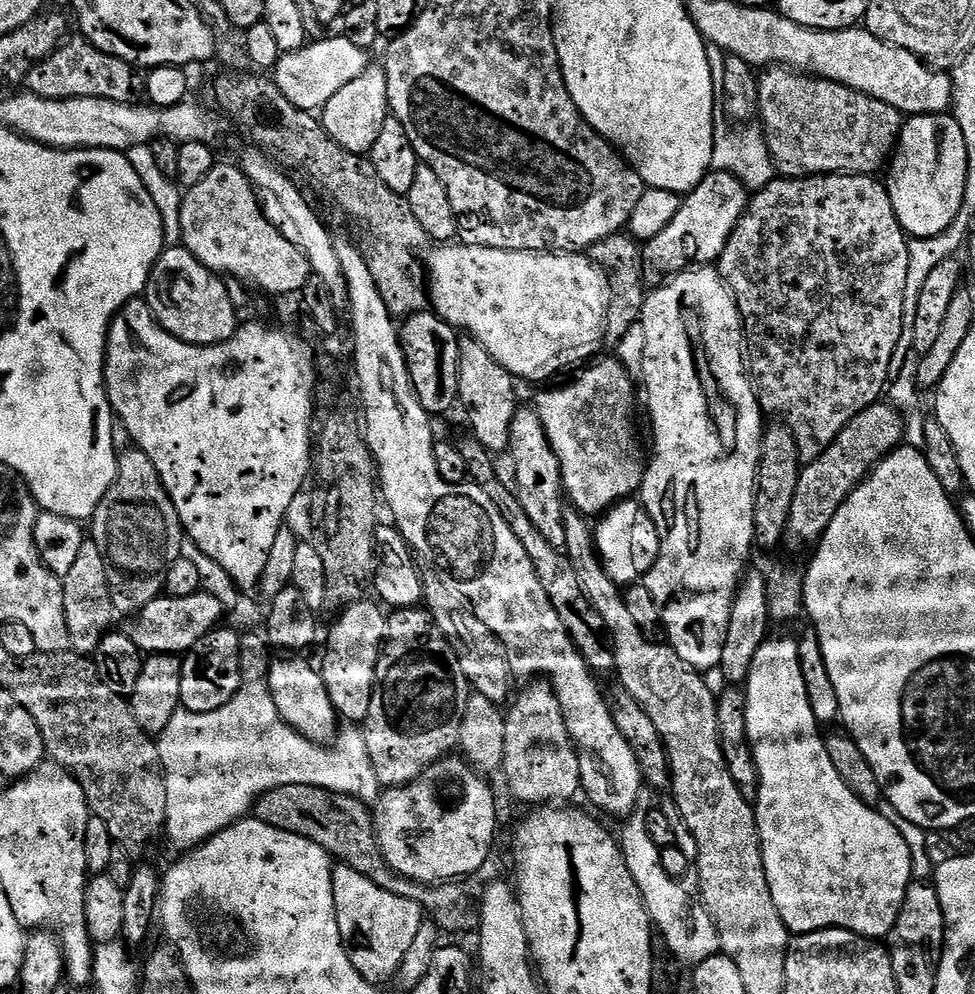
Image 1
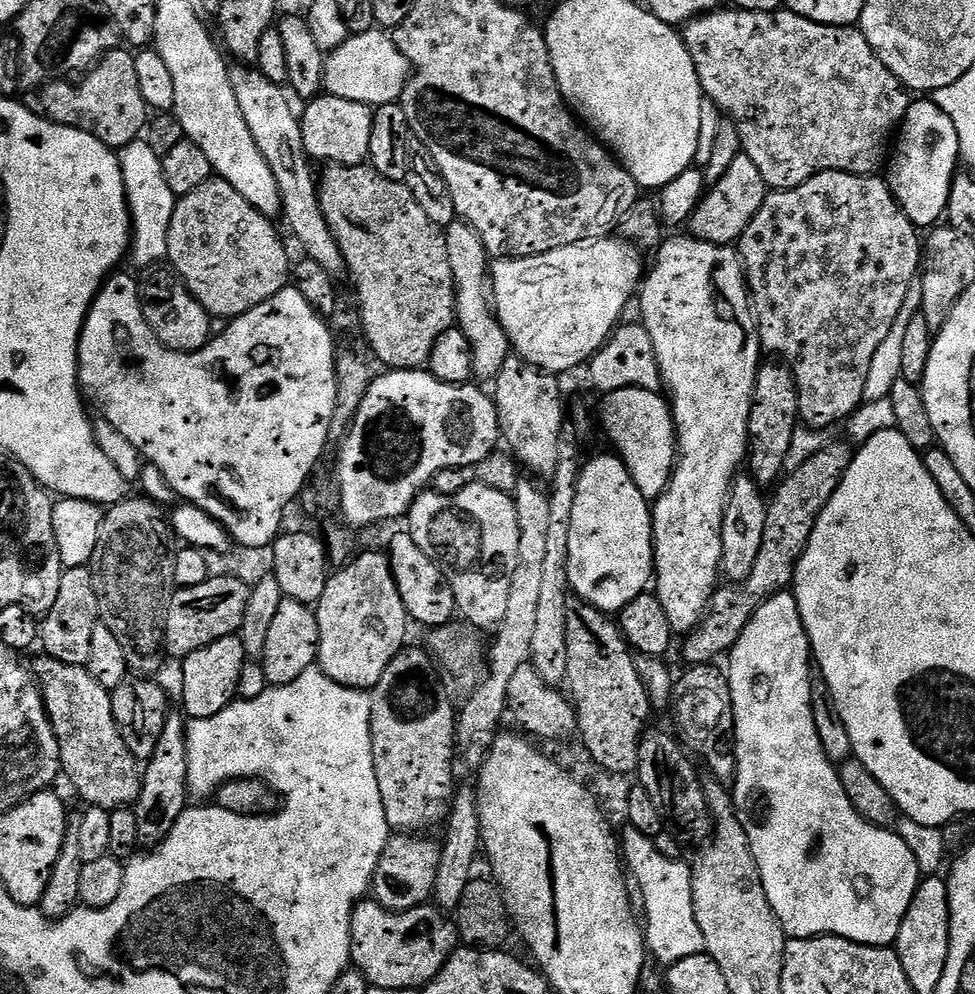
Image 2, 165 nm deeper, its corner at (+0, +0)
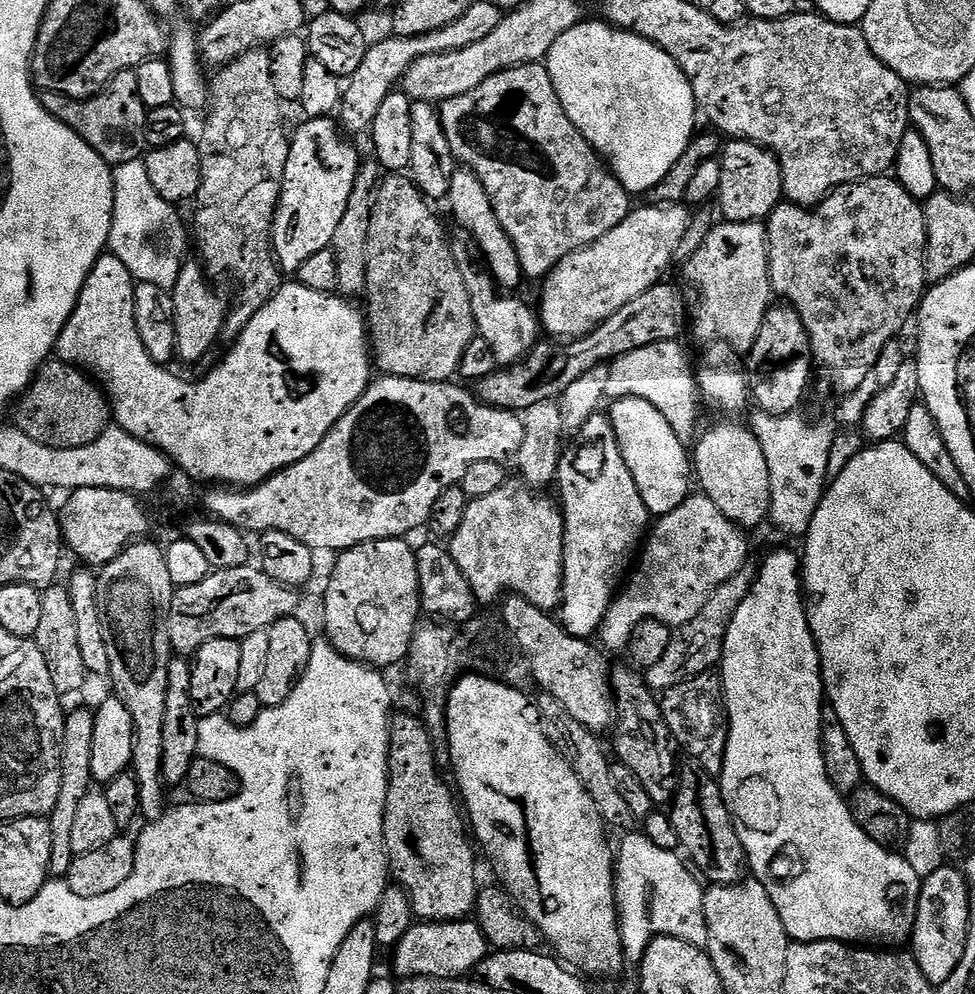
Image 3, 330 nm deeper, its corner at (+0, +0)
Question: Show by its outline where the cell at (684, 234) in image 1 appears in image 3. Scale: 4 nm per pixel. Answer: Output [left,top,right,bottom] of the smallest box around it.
[718,139,784,223]

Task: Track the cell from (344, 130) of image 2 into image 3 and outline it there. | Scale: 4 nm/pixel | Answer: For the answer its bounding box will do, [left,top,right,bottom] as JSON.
[272,116,362,274]

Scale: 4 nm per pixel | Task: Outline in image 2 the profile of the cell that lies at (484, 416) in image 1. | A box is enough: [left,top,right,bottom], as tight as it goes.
[444,222,512,378]

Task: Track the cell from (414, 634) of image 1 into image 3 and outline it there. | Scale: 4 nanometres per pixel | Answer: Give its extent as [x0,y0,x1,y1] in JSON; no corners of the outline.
[384,716,478,924]

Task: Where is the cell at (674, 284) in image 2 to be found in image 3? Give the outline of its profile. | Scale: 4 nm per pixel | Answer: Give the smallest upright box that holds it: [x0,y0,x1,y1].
[682,222,774,354]

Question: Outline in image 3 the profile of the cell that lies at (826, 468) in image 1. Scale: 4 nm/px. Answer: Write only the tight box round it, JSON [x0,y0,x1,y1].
[646,566,753,693]

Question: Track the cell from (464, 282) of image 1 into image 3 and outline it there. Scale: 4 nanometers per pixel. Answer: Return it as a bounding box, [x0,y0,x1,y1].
[538,204,690,341]

